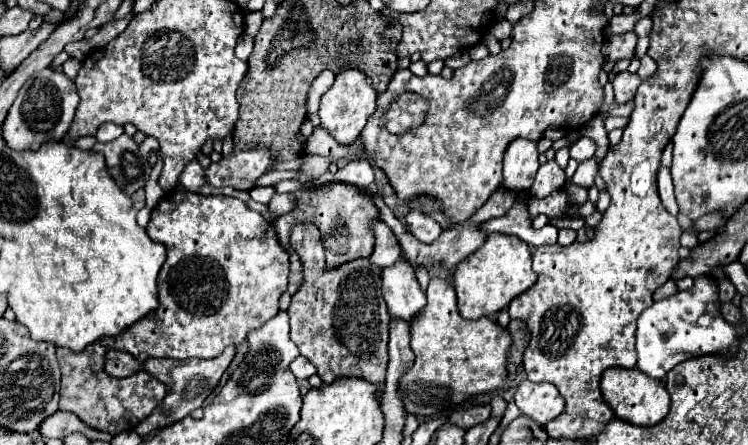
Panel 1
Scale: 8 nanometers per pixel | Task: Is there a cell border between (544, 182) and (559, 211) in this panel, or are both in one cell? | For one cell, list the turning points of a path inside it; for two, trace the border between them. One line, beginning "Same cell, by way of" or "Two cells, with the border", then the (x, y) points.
Two cells, with the border (529, 195), (531, 197), (535, 197), (535, 199), (544, 199), (545, 197), (551, 195), (553, 191), (558, 191), (559, 189), (563, 188)

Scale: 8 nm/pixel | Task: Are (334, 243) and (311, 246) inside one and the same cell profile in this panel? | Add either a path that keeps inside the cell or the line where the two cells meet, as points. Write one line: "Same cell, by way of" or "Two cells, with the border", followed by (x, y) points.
Two cells, with the border (316, 226), (318, 227), (318, 232), (320, 232), (320, 238), (322, 238), (322, 244), (324, 245), (326, 264)

